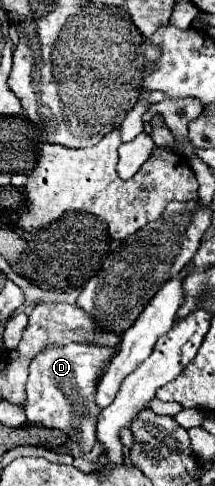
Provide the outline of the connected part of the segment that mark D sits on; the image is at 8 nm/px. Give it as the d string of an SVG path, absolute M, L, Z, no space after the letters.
M69 343L63 347L45 347L29 365L29 377L25 385L27 401L23 405L27 421L43 427L65 431L71 441L79 445L83 453L89 453L97 441L97 417L101 409L95 403L95 391L101 377L101 369L113 357L105 345Z

